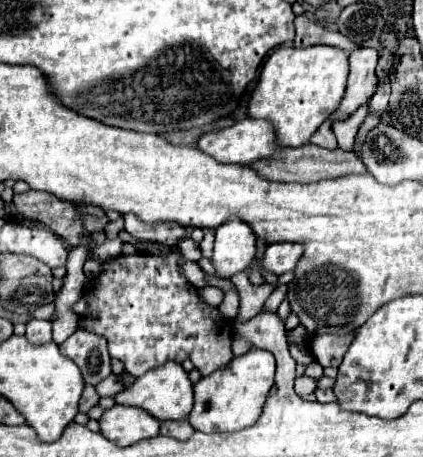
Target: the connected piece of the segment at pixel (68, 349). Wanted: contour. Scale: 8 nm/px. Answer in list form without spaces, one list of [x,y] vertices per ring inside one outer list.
[[[76,329],[62,345],[62,355],[70,357],[82,371],[84,381],[88,385],[96,385],[104,377],[108,377],[110,355],[106,347],[106,337],[100,337],[86,329]]]

